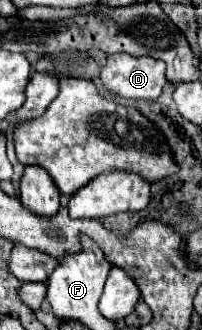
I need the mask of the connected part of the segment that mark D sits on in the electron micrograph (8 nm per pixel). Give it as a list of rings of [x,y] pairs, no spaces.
[[[125,52],[111,54],[101,68],[101,82],[123,100],[157,100],[167,84],[165,62],[149,56],[135,58]]]

